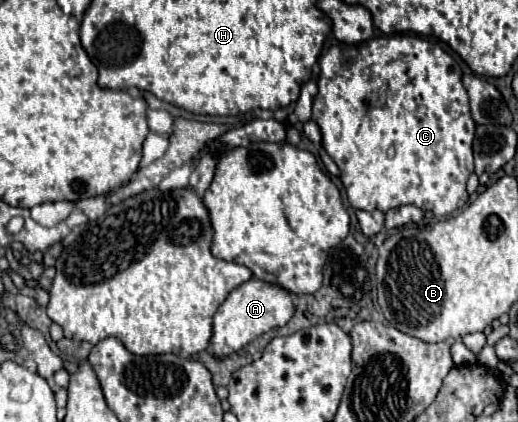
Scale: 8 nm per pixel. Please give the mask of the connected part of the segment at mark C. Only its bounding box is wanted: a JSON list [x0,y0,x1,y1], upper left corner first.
[311,35,475,217]

